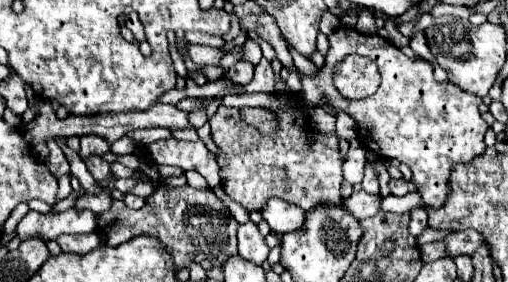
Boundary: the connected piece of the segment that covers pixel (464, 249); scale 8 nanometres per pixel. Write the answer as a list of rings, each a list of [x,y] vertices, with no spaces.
[[[461,230],[449,234],[443,242],[447,244],[447,254],[455,256],[455,254],[473,254],[483,244],[483,238],[475,230]]]

